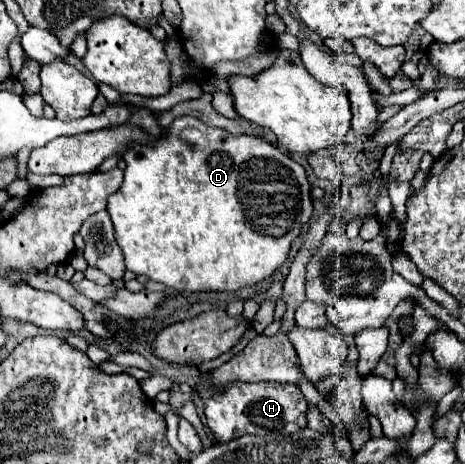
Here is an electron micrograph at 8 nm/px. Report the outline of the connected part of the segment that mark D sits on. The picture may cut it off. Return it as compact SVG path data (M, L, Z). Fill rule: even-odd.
M193 116L177 118L155 144L131 146L123 154L123 160L127 164L125 180L123 180L121 188L115 194L111 194L111 198L107 198L107 212L113 220L115 240L117 240L119 248L123 250L125 266L127 266L127 270L131 270L135 274L145 274L153 282L161 282L177 292L235 292L235 290L253 286L253 284L269 278L287 260L293 238L299 236L301 226L305 222L309 222L309 218L313 214L313 204L311 204L311 196L309 196L311 184L307 182L303 166L297 164L289 154L281 152L277 146L273 146L261 138L245 136L245 134L229 134L227 130L207 126L205 122L201 122Z

